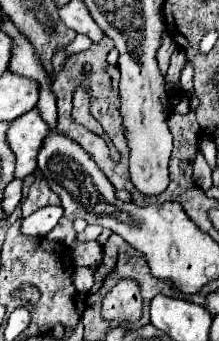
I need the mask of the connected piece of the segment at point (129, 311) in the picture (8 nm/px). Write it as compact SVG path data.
M118 283L102 302L102 317L107 321L138 321L142 315L142 297L136 283Z

